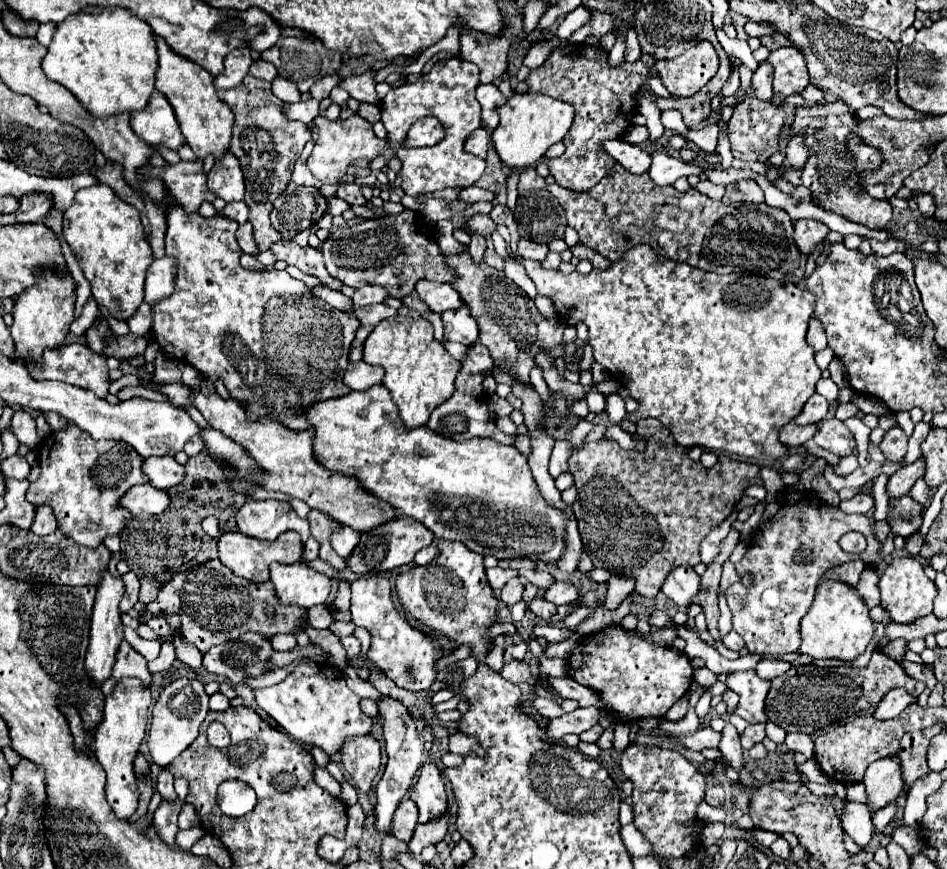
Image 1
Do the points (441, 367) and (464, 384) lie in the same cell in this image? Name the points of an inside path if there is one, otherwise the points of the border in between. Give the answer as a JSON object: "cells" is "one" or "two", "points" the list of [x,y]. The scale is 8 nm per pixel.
{"cells":"two","points":[[426,426],[435,407],[449,399],[455,392],[454,382],[457,373],[460,371],[461,362]]}

